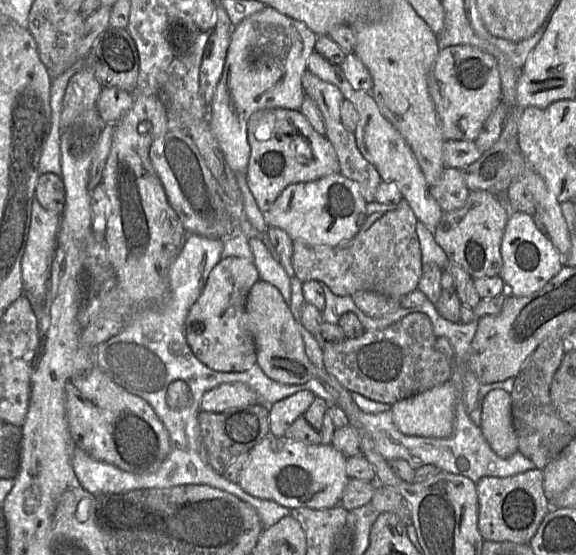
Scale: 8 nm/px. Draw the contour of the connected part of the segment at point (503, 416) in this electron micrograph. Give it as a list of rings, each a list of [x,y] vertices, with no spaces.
[[[502,389],[490,391],[483,400],[480,429],[492,450],[501,458],[518,452],[512,421],[511,397]]]

